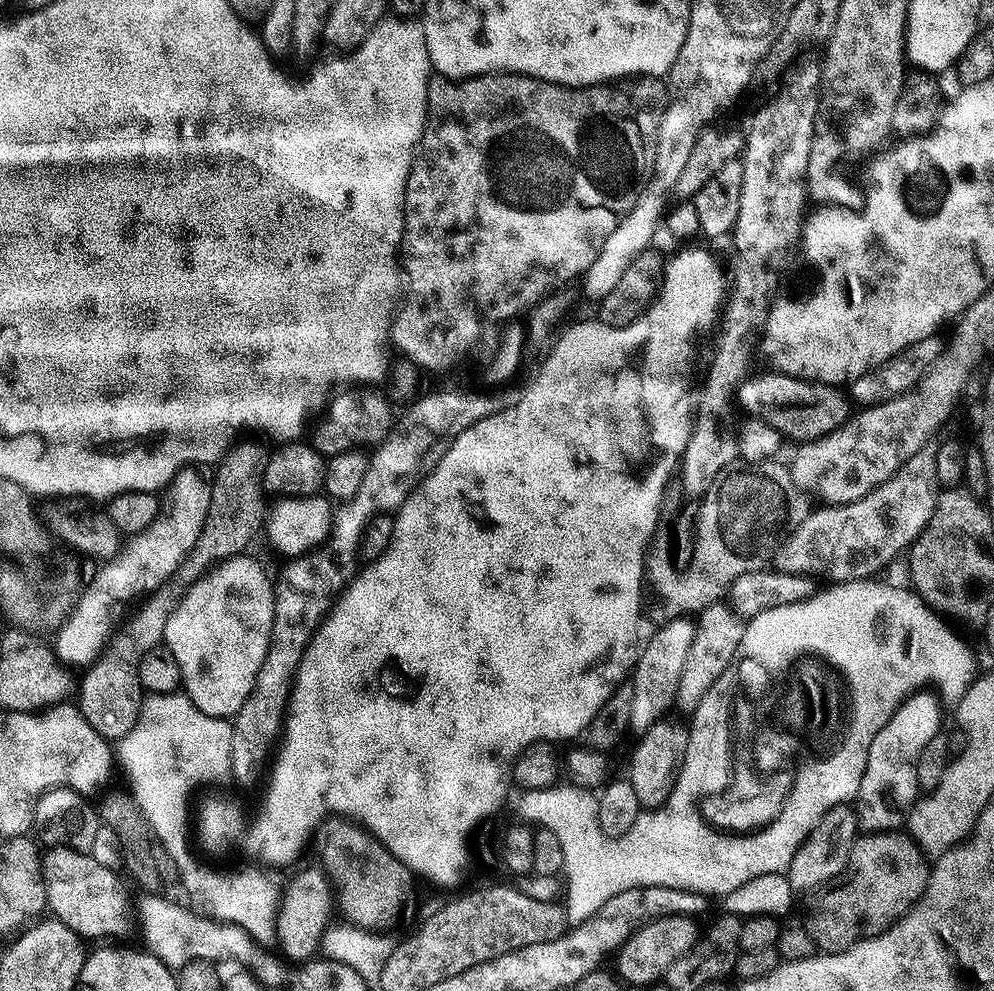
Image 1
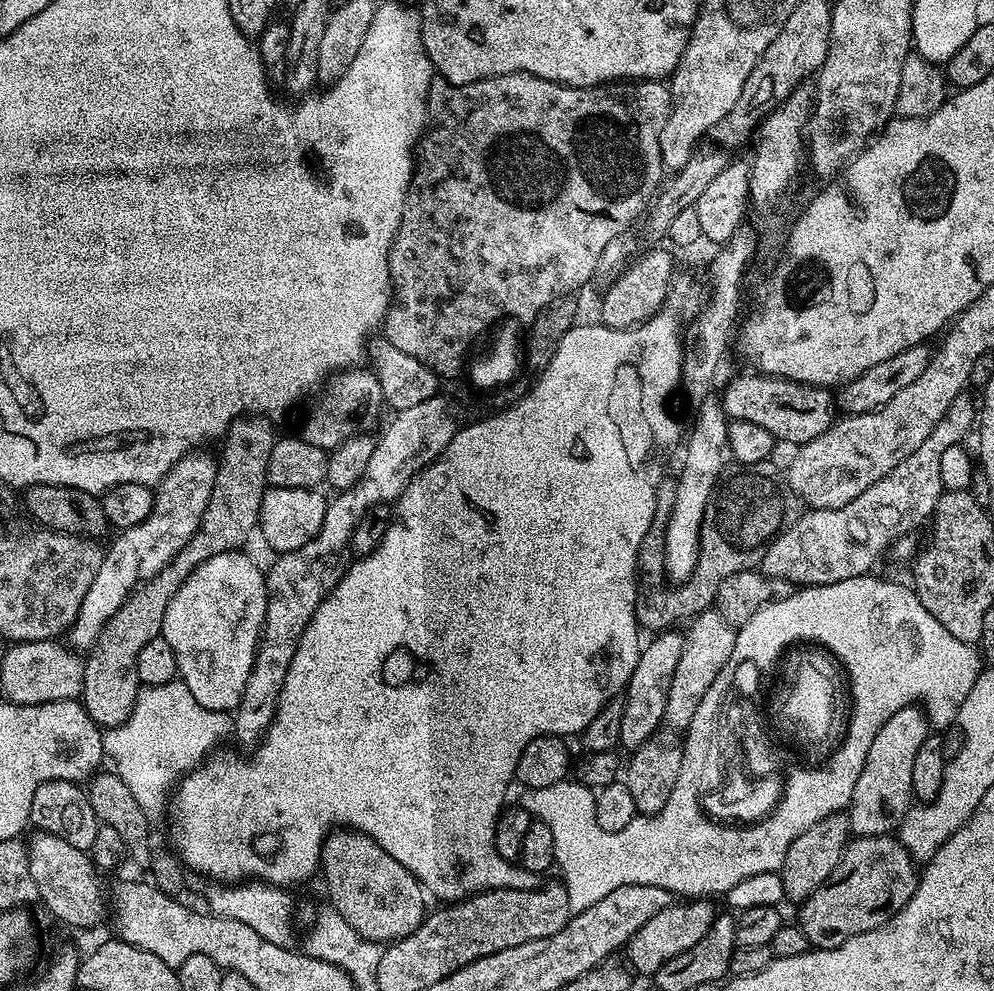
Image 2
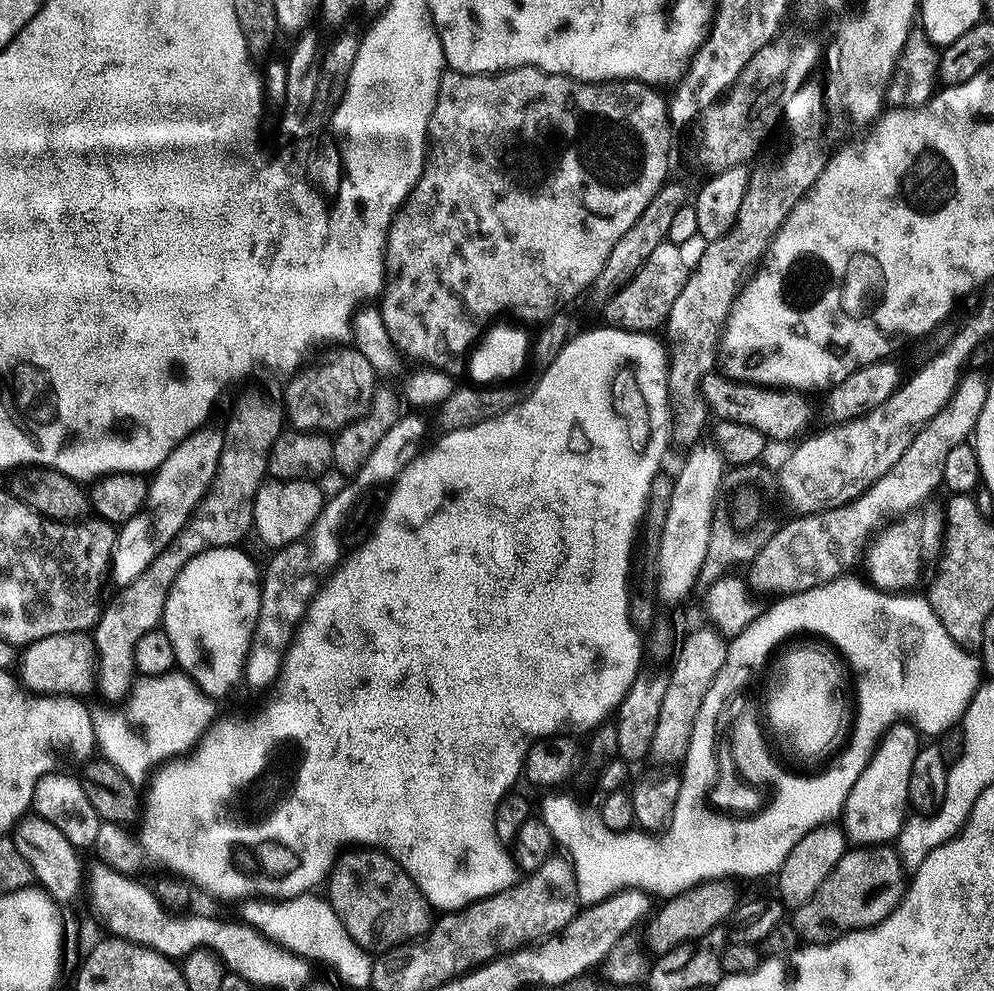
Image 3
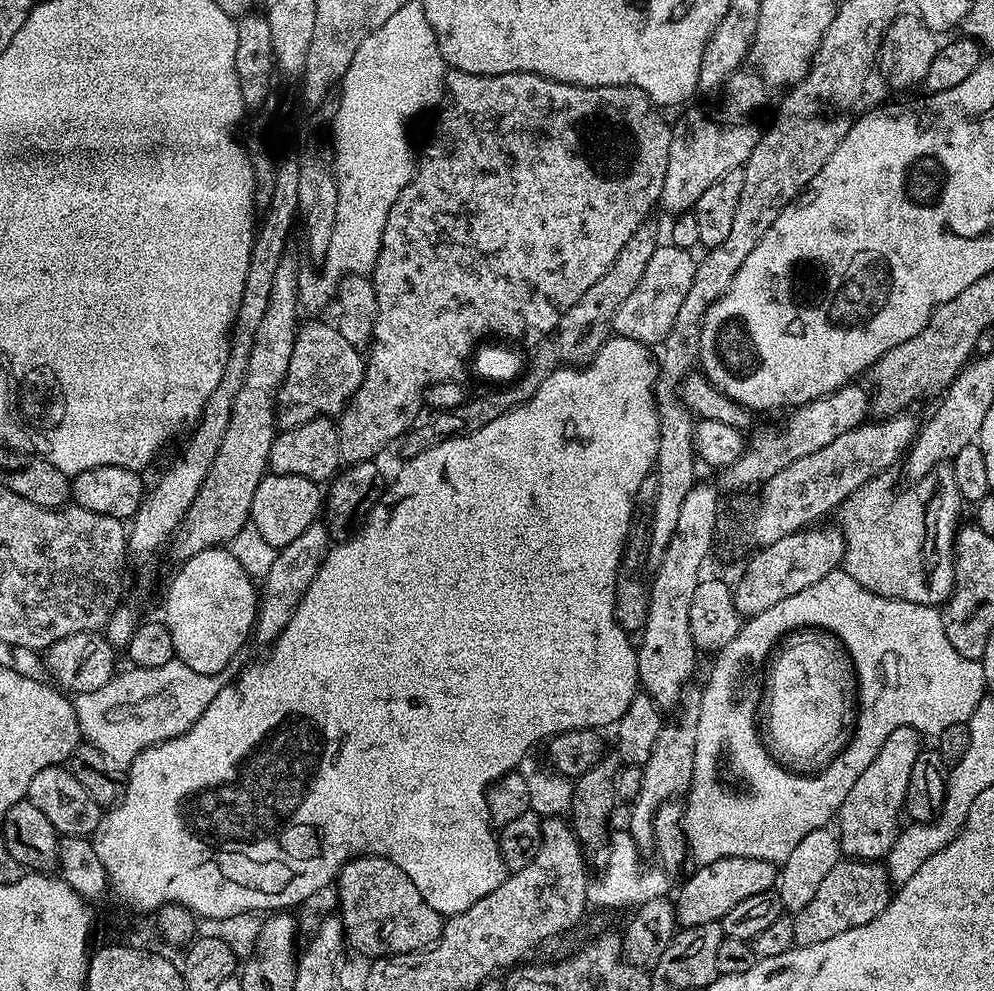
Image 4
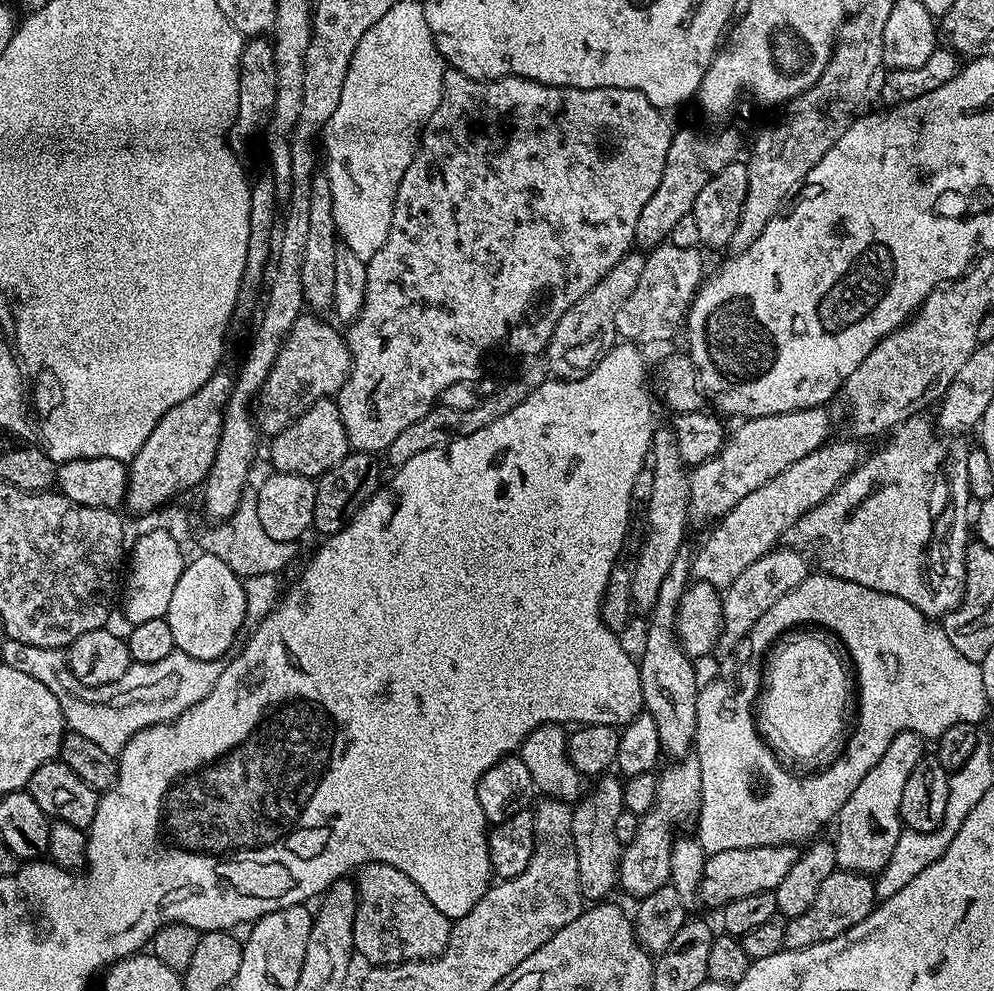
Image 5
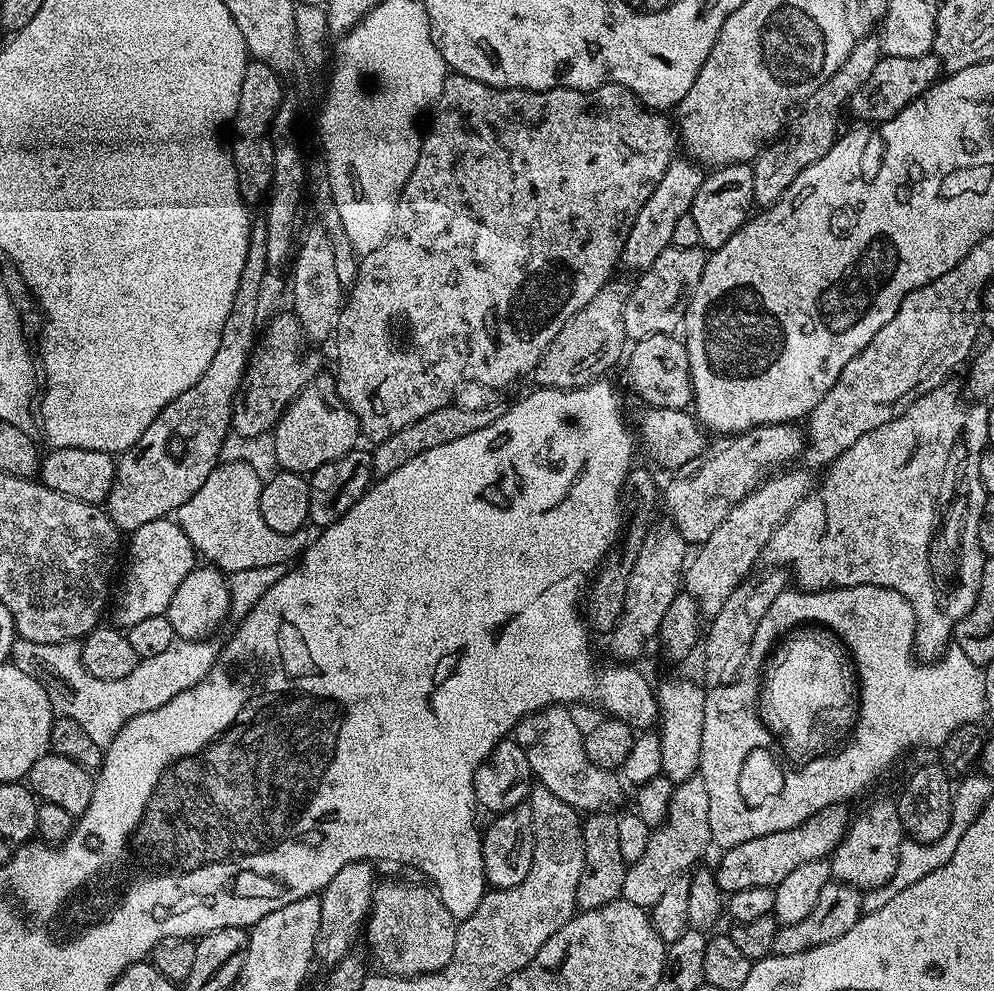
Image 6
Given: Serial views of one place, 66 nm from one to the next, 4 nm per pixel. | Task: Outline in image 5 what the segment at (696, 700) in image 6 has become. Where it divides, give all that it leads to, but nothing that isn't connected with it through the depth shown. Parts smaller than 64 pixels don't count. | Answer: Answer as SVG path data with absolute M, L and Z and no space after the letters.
M684 554L677 557L670 570L666 570L666 578L658 590L656 605L650 609L652 625L644 636L644 649L640 656L638 652L644 707L658 726L663 755L672 756L668 758L687 757L696 743L696 668L692 665L695 664L693 657L687 656L676 637L676 607L682 594L688 589L691 570L691 559Z

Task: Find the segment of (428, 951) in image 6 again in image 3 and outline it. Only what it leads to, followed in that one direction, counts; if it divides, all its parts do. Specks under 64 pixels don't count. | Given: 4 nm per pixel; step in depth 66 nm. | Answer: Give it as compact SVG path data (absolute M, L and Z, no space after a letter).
M360 846L341 852L326 877L327 884L328 903L341 919L350 938L362 948L377 953L387 952L399 944L420 939L432 929L432 905L418 890L410 874L406 874L406 870L402 870L402 866L398 866L398 862L394 862L394 858L383 850Z

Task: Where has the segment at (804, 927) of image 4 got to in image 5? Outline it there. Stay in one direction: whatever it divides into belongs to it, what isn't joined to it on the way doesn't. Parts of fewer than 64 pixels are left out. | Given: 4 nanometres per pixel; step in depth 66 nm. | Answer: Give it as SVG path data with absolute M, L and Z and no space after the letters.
M843 870L832 872L830 878L822 881L818 895L808 909L788 920L785 949L790 952L802 950L842 936L846 930L865 920L876 909L877 903L876 886L871 875Z

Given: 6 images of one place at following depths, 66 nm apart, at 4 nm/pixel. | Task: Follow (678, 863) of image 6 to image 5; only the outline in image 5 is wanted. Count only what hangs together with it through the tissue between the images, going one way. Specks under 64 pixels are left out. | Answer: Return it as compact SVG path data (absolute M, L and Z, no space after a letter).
M680 758L665 770L656 780L656 792L652 808L639 817L637 833L623 849L620 858L621 889L625 888L635 898L643 898L660 887L667 885L671 878L671 848L676 828L684 828L699 817L702 800L702 768L695 758Z

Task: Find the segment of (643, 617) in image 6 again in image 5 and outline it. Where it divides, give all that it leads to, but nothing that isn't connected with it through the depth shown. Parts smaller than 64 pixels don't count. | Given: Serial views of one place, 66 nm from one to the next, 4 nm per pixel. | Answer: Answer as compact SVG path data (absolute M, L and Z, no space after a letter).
M657 427L652 434L650 453L650 487L648 490L648 533L644 536L644 545L640 548L640 557L636 560L636 569L630 575L632 585L632 603L637 609L650 610L656 605L658 590L666 578L666 570L682 554L684 531L690 521L688 502L688 474L683 458L678 454L676 435L671 427Z

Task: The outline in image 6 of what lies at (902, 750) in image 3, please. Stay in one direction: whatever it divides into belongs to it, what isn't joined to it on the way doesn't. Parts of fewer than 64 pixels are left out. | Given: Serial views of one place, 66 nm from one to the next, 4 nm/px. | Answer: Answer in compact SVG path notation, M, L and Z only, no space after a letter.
M895 799L870 801L857 816L855 813L851 817L847 836L830 857L833 877L861 890L892 884L894 870L898 870L898 850L905 838Z

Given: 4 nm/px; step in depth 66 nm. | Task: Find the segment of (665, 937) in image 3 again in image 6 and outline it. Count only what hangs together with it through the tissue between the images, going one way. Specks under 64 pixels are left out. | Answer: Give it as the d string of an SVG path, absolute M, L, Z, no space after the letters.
M831 804L790 830L778 830L762 838L750 838L750 842L742 842L727 849L720 865L714 868L721 893L731 894L738 890L748 890L750 886L775 888L782 882L782 878L786 878L786 874L790 874L790 870L798 870L798 866L803 866L806 862L831 857L848 834L850 812L846 809L844 804Z

